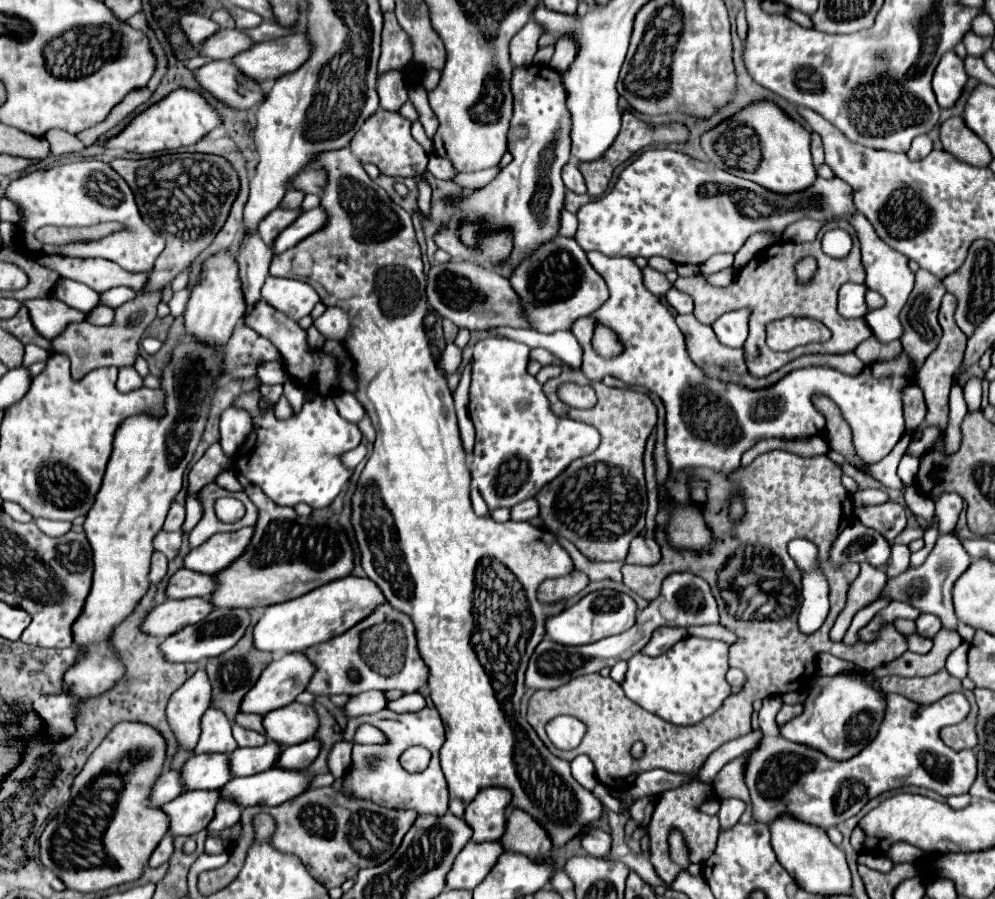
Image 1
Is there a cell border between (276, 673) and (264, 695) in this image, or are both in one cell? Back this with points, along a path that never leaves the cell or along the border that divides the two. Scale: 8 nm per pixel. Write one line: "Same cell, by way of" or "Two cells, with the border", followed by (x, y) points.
Same cell, by way of (266, 682)

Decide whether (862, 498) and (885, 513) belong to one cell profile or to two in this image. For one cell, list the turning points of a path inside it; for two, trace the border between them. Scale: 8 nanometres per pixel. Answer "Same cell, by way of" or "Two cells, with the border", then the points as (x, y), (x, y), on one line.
Two cells, with the border (855, 509), (861, 508), (862, 506), (877, 506), (880, 504), (885, 504), (886, 502), (890, 501)

